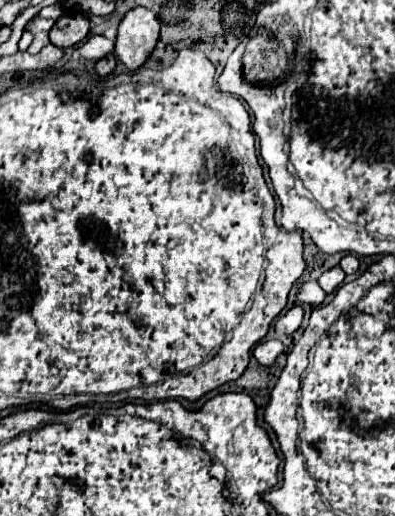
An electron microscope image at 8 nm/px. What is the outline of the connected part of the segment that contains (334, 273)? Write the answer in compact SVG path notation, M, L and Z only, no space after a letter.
M333 267L319 277L319 285L325 293L333 293L333 289L343 283L343 279L345 279L345 273L339 267Z

